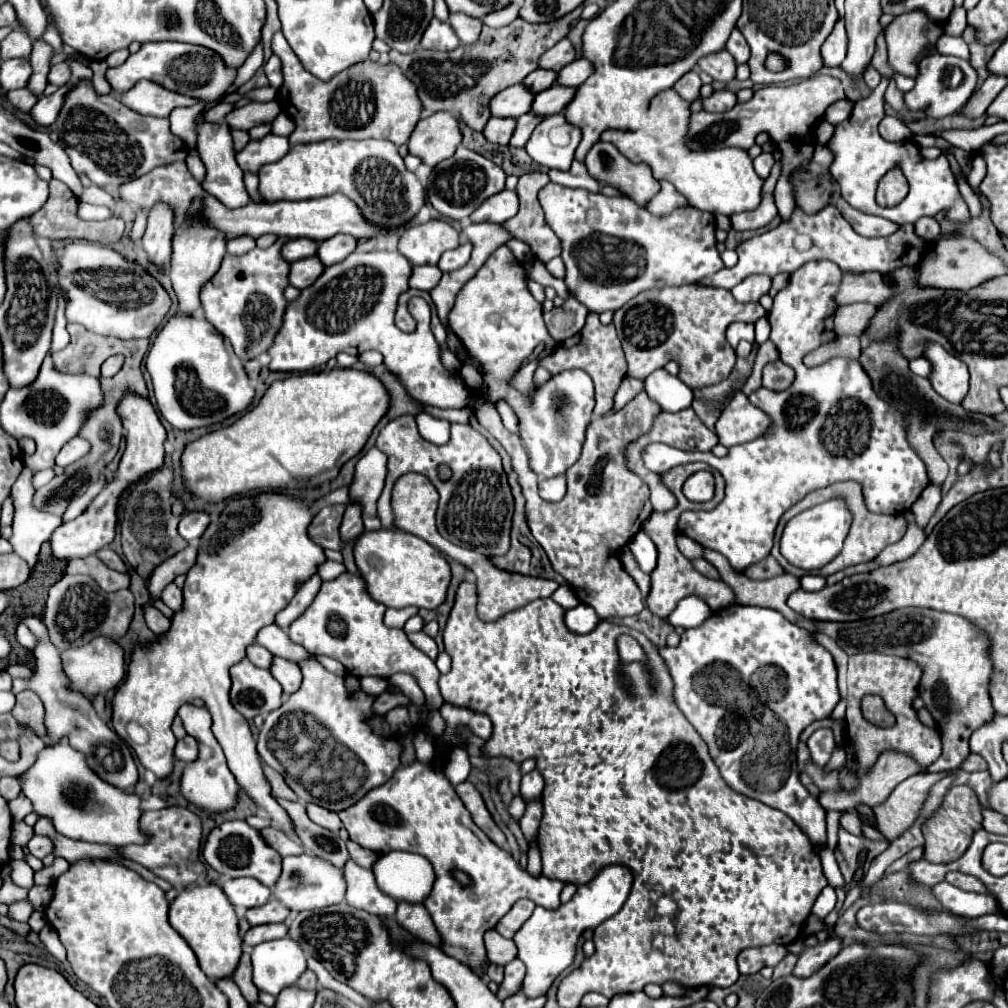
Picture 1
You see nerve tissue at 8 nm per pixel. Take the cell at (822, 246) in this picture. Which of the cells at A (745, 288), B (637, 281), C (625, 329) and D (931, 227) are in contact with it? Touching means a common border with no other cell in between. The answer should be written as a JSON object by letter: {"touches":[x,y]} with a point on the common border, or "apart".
{"A":{"touches":[751,275]},"B":{"touches":[710,274]},"C":{"touches":[714,286]},"D":{"touches":[924,237]}}

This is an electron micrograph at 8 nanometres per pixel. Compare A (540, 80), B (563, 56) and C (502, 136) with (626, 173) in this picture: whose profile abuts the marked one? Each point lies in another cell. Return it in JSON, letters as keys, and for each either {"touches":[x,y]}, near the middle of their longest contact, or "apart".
{"A":"apart","B":"apart","C":"apart"}

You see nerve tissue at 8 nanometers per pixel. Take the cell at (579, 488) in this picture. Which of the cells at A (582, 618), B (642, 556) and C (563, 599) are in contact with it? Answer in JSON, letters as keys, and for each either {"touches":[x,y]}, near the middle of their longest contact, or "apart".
{"A":{"touches":[593,609]},"B":{"touches":[633,538]},"C":{"touches":[574,592]}}

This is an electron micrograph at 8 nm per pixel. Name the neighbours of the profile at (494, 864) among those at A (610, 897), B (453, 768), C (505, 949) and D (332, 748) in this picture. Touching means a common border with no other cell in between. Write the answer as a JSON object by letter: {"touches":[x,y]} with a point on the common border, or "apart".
{"A":{"touches":[549,908]},"B":{"touches":[444,766]},"C":{"touches":[484,944]},"D":{"touches":[369,790]}}

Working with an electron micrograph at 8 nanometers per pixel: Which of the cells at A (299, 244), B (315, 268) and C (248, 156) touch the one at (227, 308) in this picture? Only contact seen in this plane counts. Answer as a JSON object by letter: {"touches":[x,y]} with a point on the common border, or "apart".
{"A":{"touches":[281,252]},"B":{"touches":[289,273]},"C":"apart"}

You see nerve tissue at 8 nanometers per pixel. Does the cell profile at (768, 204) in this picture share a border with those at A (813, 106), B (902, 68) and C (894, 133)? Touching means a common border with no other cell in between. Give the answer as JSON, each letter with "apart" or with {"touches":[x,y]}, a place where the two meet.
{"A":{"touches":[775,185]},"B":"apart","C":"apart"}

